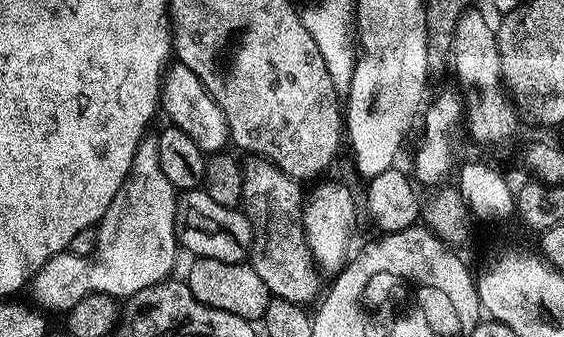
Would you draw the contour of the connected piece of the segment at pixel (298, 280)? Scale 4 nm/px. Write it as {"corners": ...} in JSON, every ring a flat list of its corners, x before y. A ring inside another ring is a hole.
{"corners":[[255,155,243,162,242,199,240,205,252,228,250,264,266,283,272,297,281,297,295,305,315,302,321,292,317,266,308,250,304,235,304,198,301,182,283,173,272,161],[320,289,320,290,319,290],[316,292,317,297,316,297],[316,297,316,298,315,298]]}

